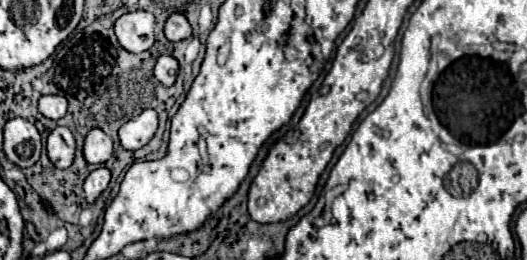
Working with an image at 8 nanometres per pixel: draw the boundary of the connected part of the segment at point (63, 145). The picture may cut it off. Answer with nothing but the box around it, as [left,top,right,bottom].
[46,126,74,168]

